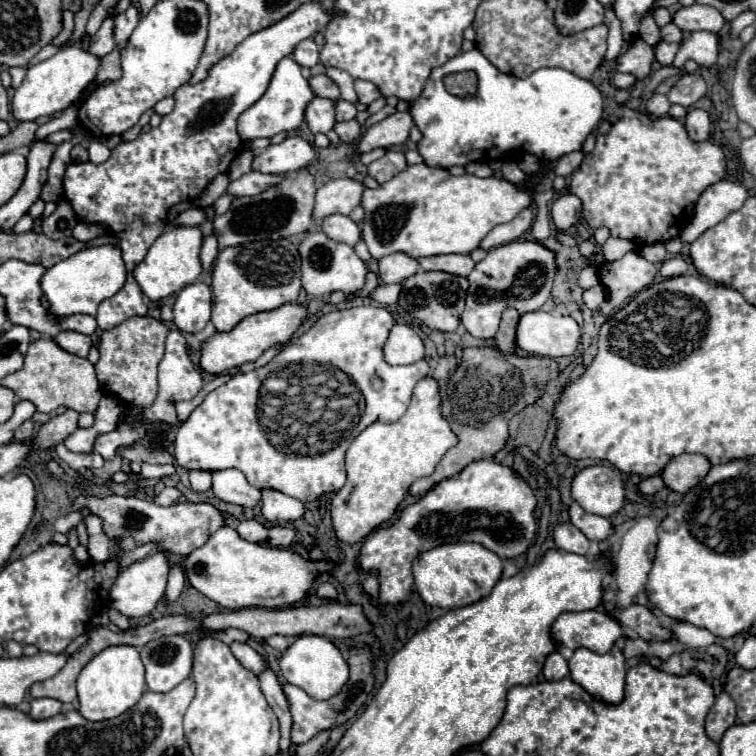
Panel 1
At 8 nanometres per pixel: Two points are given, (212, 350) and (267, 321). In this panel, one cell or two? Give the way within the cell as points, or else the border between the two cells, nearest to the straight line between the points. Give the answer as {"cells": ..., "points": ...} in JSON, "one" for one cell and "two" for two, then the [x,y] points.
{"cells":"one","points":[[242,344]]}

